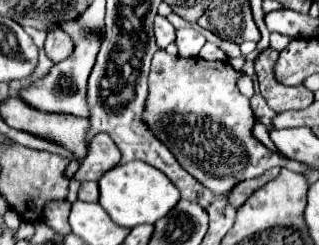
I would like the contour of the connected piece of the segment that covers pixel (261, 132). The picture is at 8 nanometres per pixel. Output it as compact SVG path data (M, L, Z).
M255 119L255 124L253 127L253 135L255 138L257 138L262 144L264 144L271 152L277 152L278 154L281 154L277 148L275 148L275 145L273 142L271 142L271 139L269 138L269 132L266 128L266 126L258 119Z

